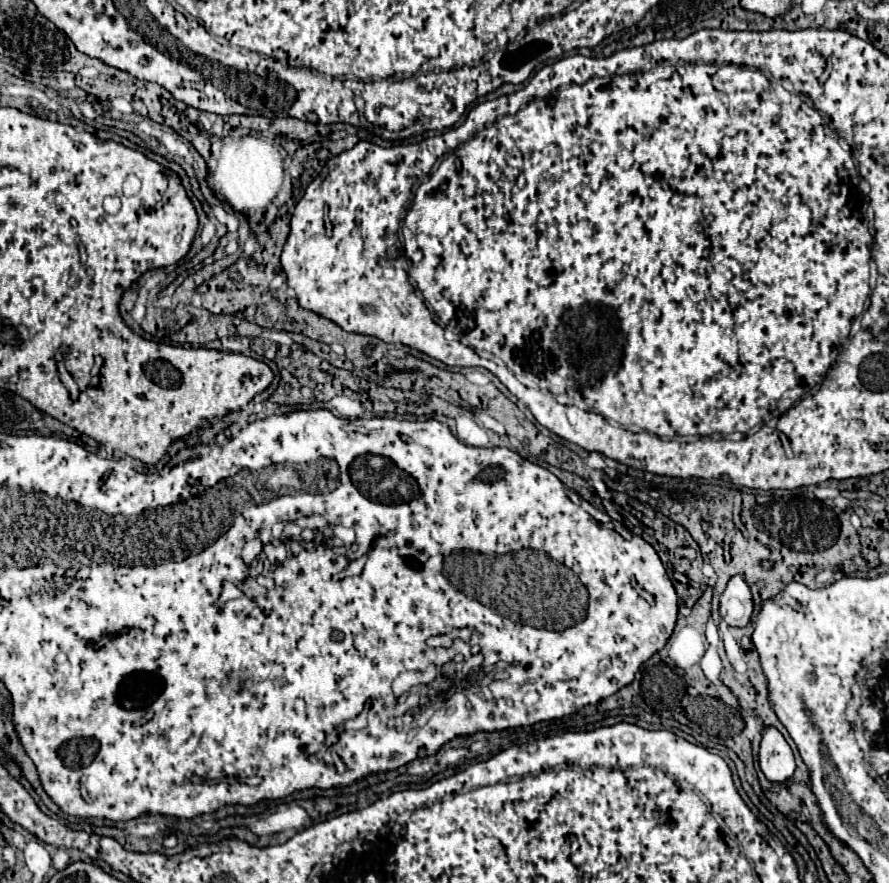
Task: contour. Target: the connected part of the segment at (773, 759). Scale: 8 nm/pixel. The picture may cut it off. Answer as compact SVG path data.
M766 727L762 733L760 769L774 783L784 783L794 775L794 753L776 727Z

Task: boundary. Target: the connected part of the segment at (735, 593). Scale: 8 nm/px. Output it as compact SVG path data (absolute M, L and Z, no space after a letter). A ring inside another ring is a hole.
M734 575L720 597L720 615L730 627L744 627L750 623L754 601L744 577Z

